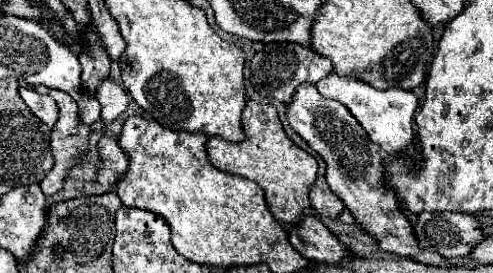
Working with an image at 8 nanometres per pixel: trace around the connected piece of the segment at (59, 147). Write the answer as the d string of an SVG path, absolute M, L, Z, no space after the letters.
M50 90L50 96L56 100L56 104L58 104L58 108L60 108L60 118L58 118L58 122L54 124L52 134L50 134L50 150L52 150L52 156L54 156L54 166L52 166L52 170L46 174L46 178L40 182L42 192L44 192L46 196L52 196L52 194L56 194L56 192L62 190L64 180L66 180L70 168L72 168L74 164L78 164L78 160L80 160L82 154L88 152L88 138L90 138L90 132L92 132L90 126L82 124L80 116L78 116L78 106L76 106L76 102L70 98L70 94L64 94L64 92L58 92L58 90Z

